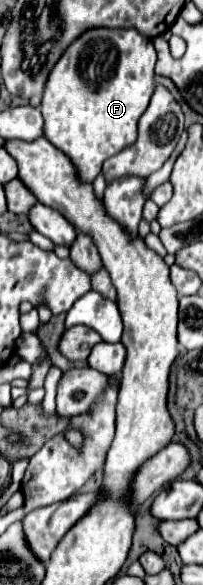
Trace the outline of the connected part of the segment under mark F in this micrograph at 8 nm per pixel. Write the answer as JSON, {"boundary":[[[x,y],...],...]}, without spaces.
{"boundary":[[[90,29],[68,47],[54,71],[50,71],[40,105],[44,137],[72,161],[80,181],[92,183],[108,157],[136,141],[138,119],[156,87],[154,63],[154,45],[138,31]]]}

